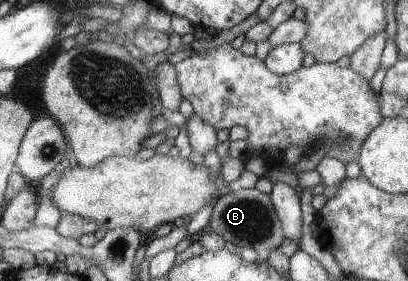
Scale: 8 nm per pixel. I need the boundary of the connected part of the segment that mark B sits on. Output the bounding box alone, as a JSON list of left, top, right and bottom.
[206,189,284,261]

